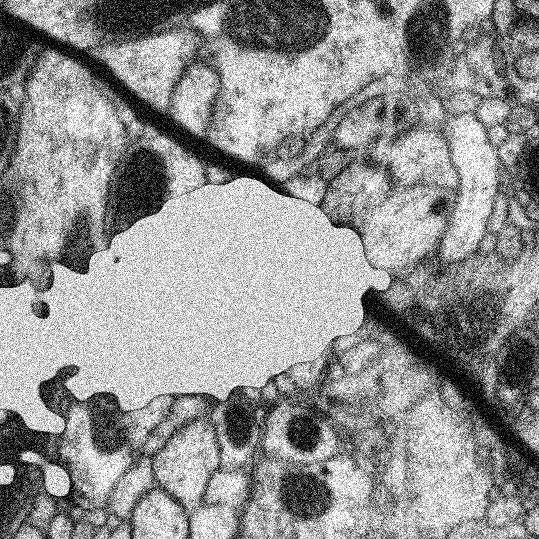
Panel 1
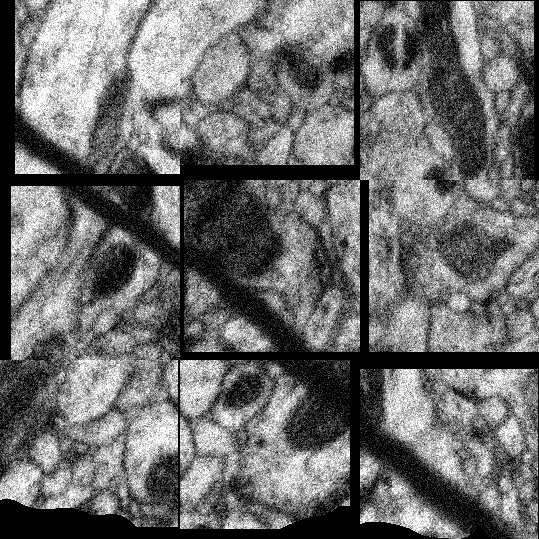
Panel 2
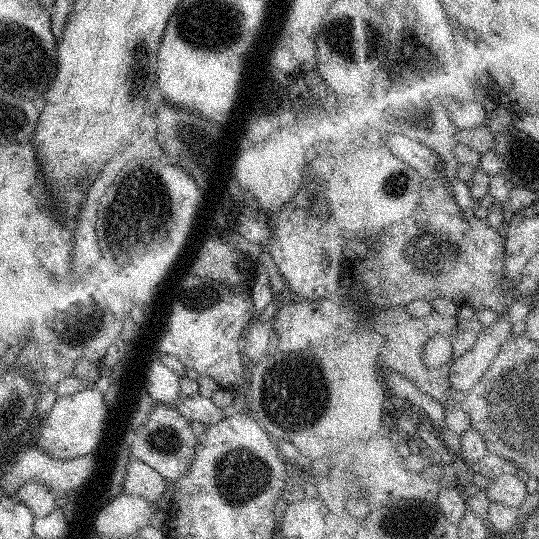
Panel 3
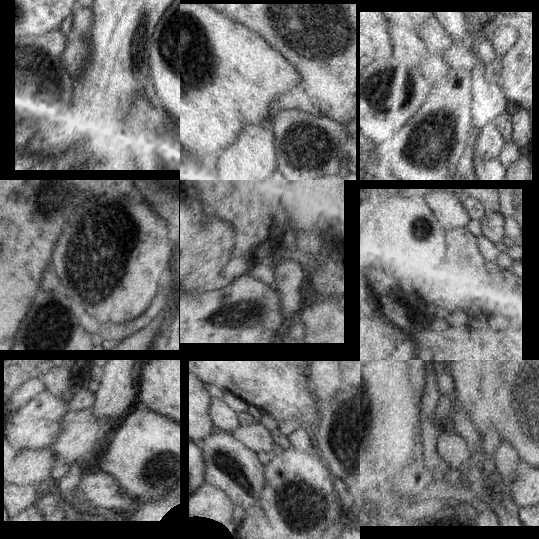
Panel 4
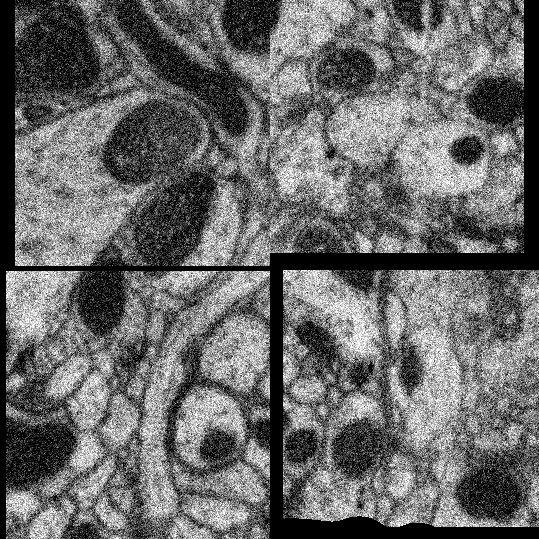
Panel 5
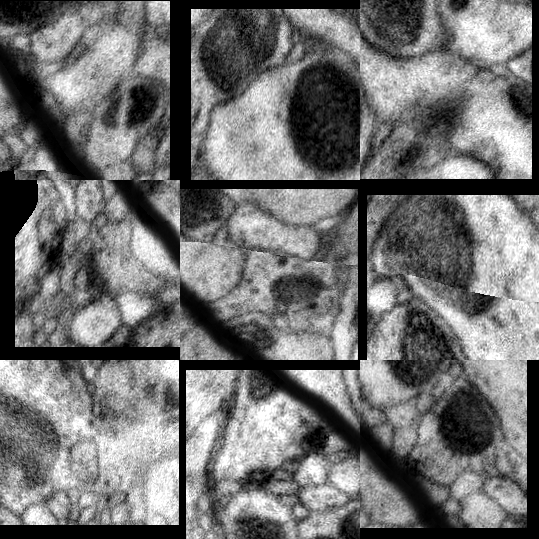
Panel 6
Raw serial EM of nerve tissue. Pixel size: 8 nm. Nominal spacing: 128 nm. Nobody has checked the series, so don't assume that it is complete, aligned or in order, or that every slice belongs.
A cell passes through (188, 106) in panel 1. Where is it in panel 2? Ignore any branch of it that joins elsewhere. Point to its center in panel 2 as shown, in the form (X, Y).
(220, 73)

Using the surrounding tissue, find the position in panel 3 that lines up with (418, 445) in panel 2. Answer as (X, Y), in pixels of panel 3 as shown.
(373, 434)

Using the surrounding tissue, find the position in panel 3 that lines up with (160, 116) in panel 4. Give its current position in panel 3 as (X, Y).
(163, 90)

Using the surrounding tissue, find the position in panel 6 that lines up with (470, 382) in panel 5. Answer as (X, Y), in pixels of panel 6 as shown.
(131, 463)

